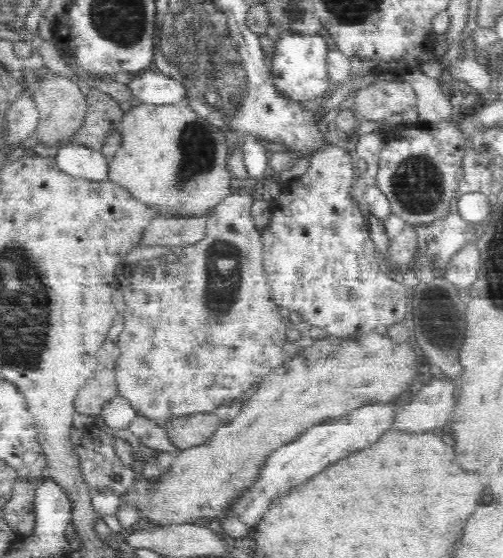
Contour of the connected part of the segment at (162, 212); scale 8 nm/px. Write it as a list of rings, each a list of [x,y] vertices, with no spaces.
[[[186,99],[175,104],[154,105],[142,103],[127,111],[117,131],[121,135],[121,146],[113,158],[107,162],[107,176],[139,200],[151,207],[157,216],[163,218],[189,218],[207,216],[232,192],[231,171],[227,168],[227,158],[231,149],[227,146],[225,127],[199,116]]]

